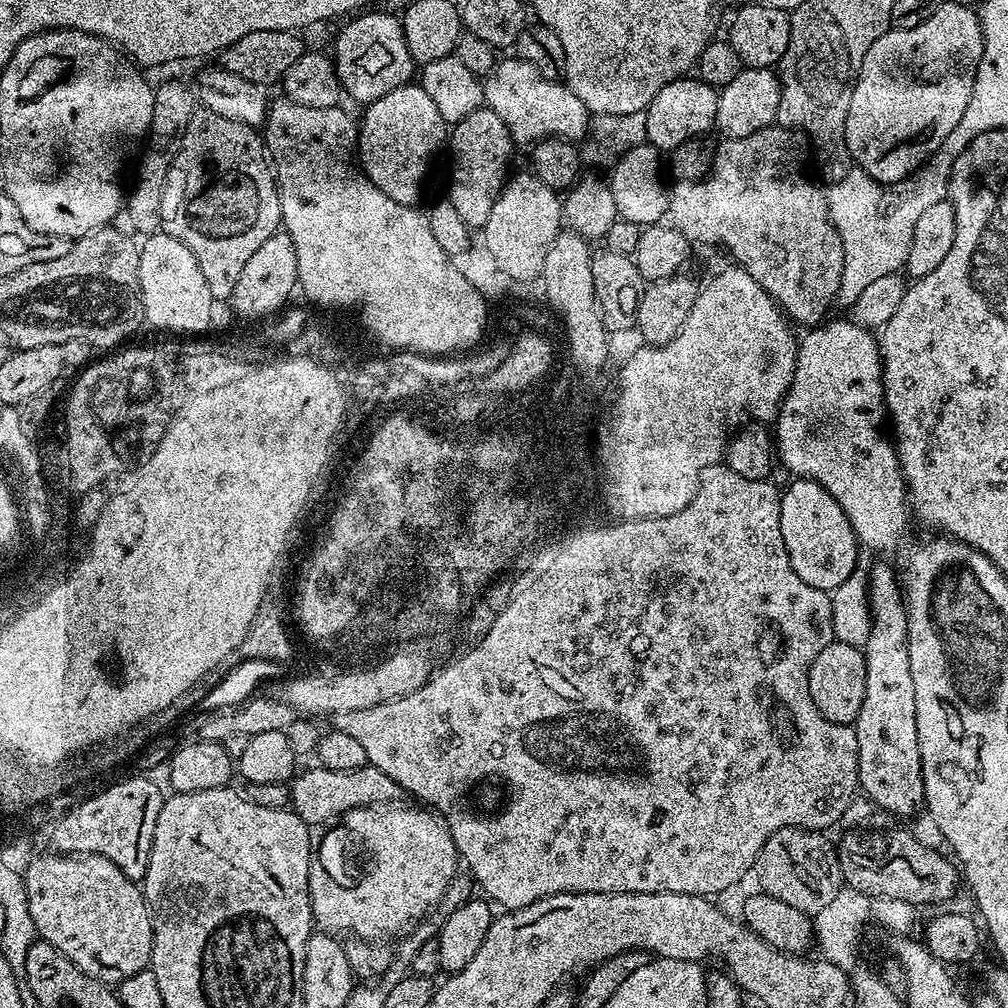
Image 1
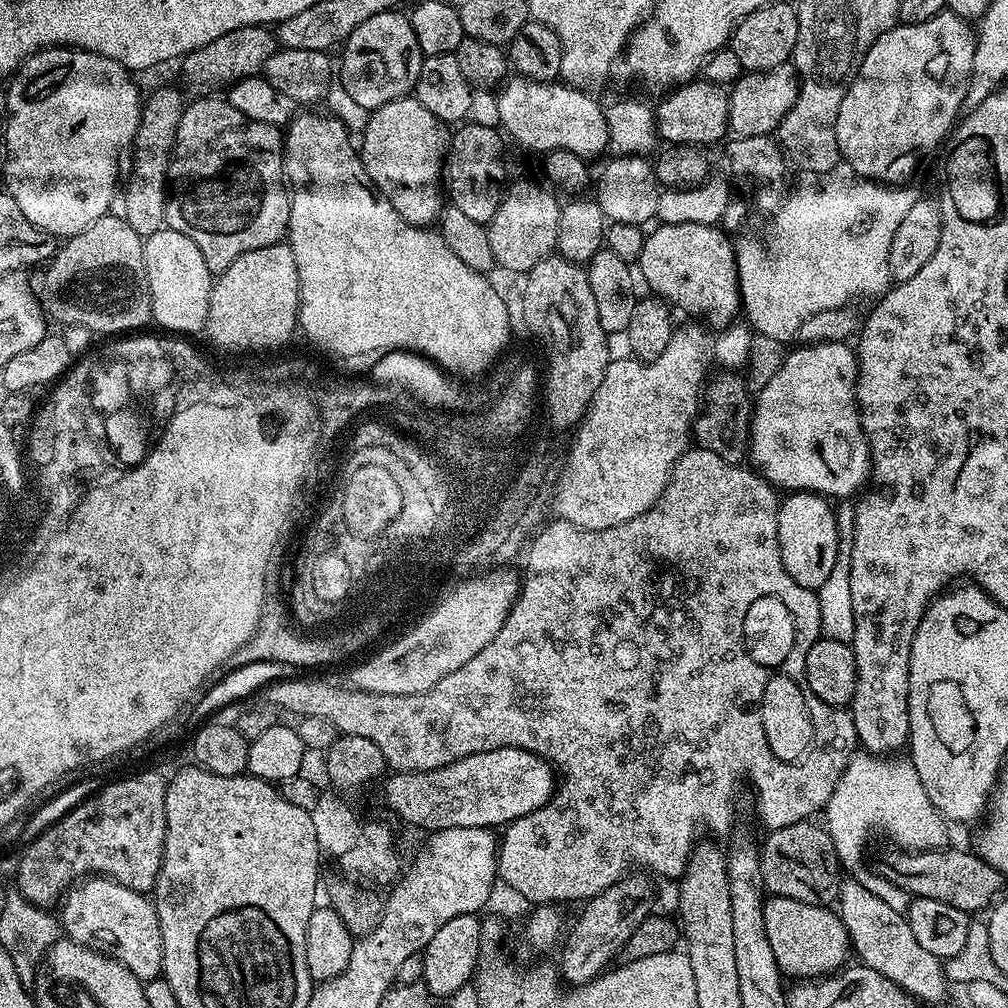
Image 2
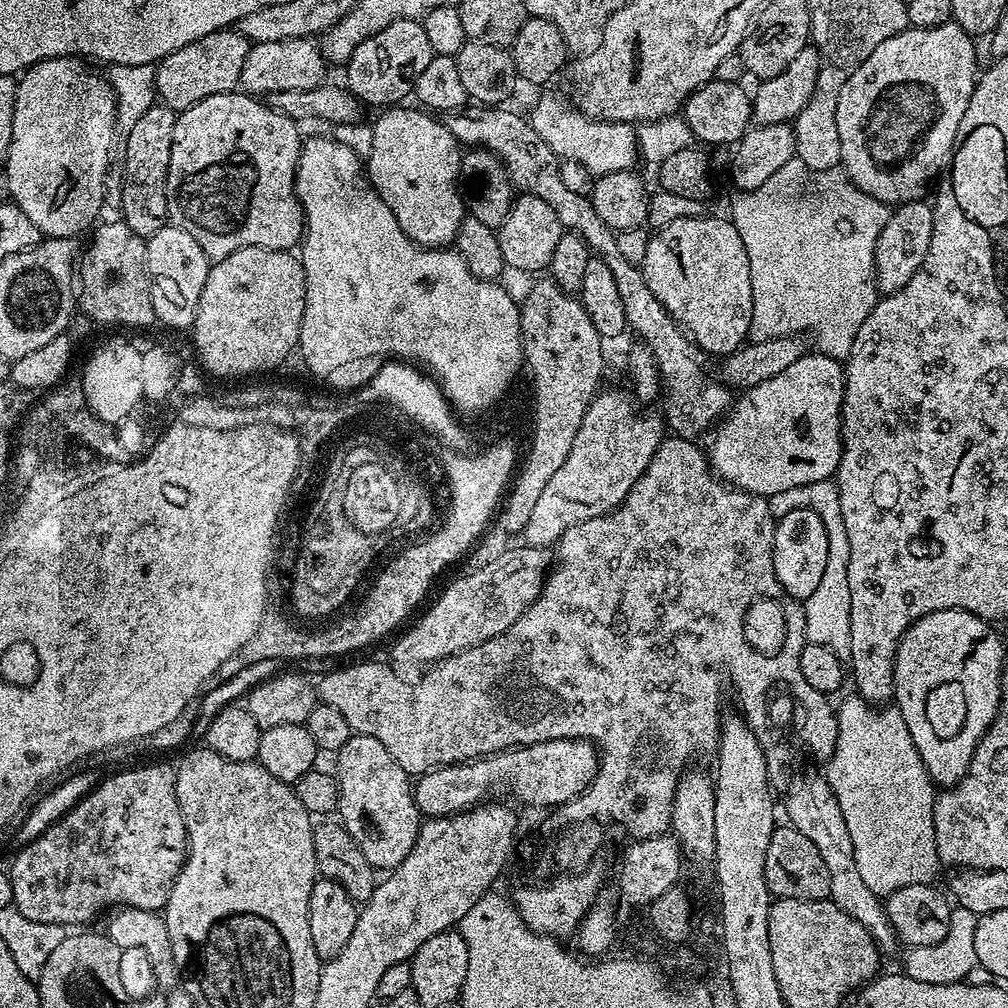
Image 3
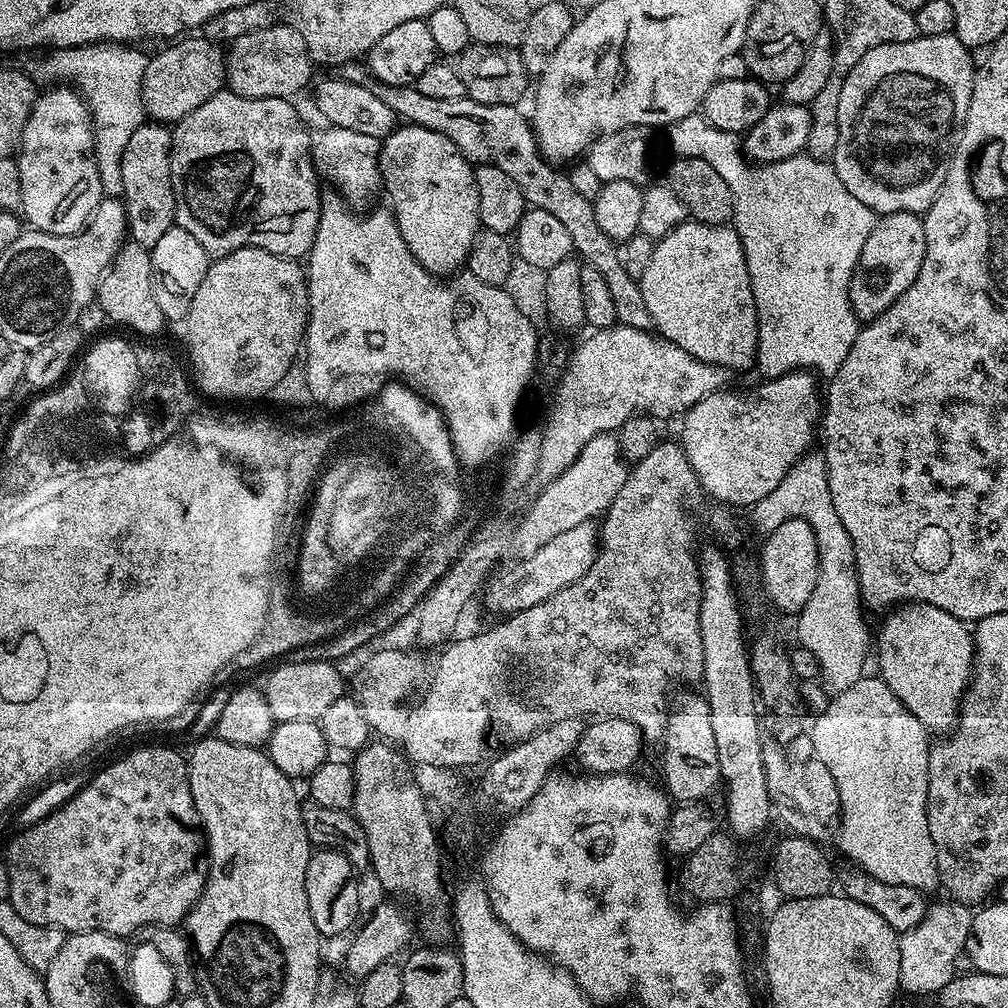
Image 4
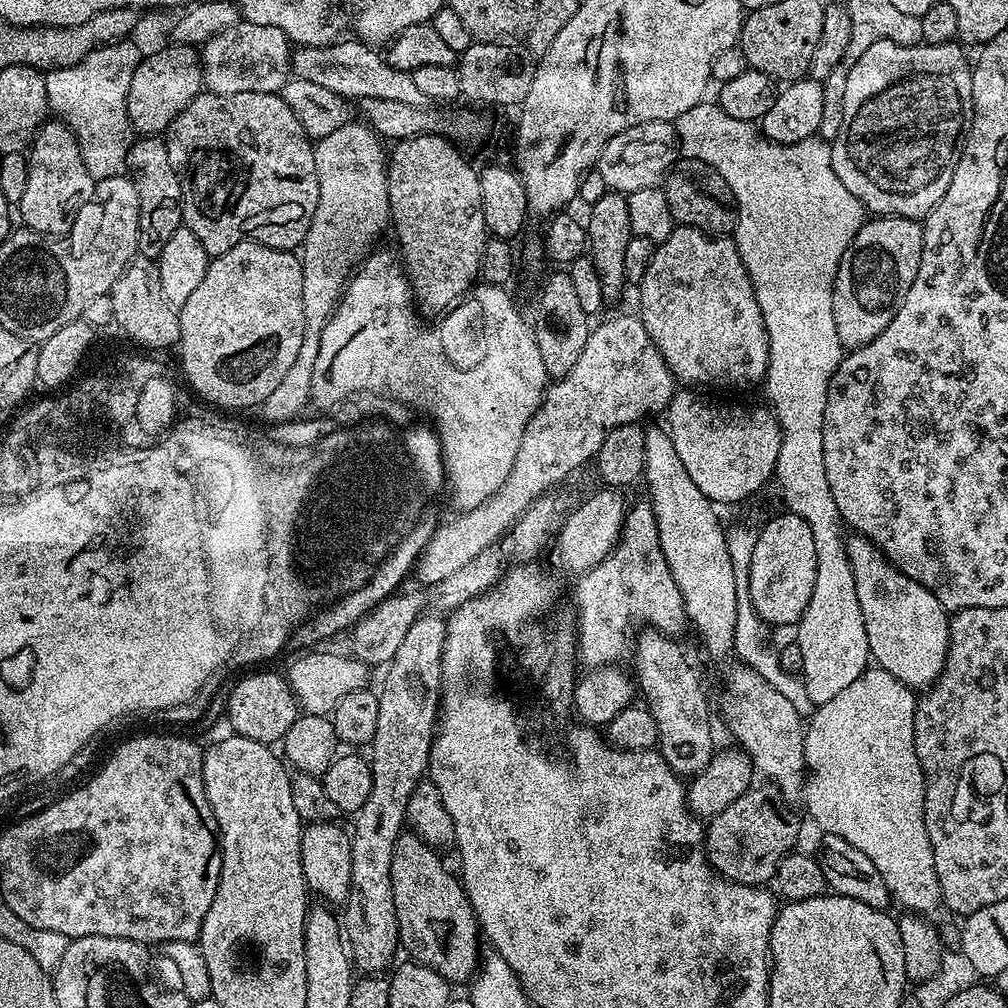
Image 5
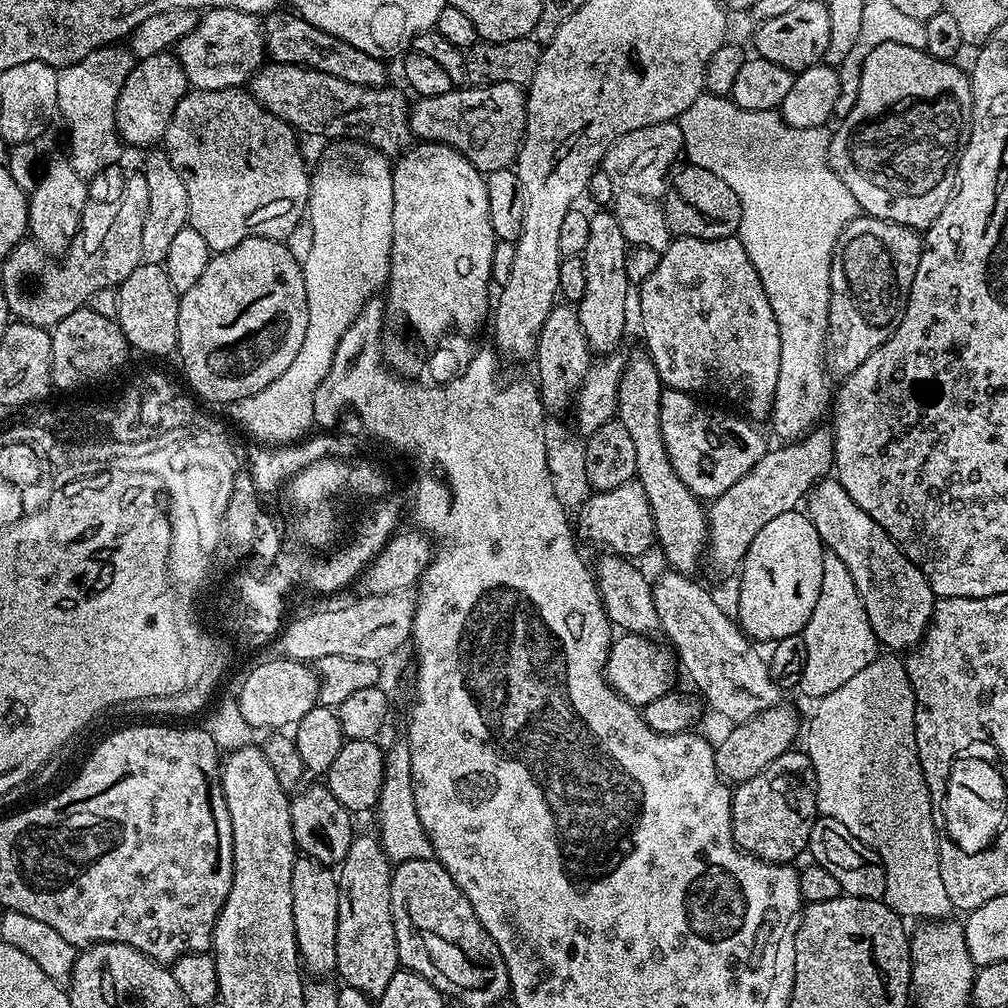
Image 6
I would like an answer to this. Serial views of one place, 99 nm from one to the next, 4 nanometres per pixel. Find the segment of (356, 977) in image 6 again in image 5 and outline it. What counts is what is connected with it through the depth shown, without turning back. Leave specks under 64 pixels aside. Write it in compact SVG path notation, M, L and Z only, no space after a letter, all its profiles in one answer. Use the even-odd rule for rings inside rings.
M421 614L414 626L406 630L406 638L402 638L398 650L394 650L394 658L386 665L384 685L378 688L378 730L374 730L370 745L372 789L370 798L355 812L356 821L350 827L350 894L342 908L342 932L350 945L353 965L364 974L383 973L400 944L390 866L402 835L400 827L406 824L407 804L417 791L416 783L426 776L428 754L442 706L440 662L446 620L443 615L430 615Z

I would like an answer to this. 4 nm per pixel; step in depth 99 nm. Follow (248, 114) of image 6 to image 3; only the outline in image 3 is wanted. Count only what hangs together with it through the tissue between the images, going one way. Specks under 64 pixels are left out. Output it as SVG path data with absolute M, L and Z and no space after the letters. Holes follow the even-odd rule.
M243 90L210 94L179 113L174 122L174 142L170 150L166 202L168 219L198 242L215 262L250 246L270 250L292 250L301 243L306 217L296 196L296 163L300 157L301 125L263 99Z

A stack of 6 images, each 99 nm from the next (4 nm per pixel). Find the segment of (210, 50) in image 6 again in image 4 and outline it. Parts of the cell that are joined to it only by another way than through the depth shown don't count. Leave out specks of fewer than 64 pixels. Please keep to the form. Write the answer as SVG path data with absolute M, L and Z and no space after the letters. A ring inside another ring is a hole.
M277 22L266 30L242 34L242 38L227 45L224 57L227 91L246 98L295 97L295 92L300 92L308 83L313 83L312 71L314 65L306 50L306 42L302 42L302 34L298 34L290 22Z

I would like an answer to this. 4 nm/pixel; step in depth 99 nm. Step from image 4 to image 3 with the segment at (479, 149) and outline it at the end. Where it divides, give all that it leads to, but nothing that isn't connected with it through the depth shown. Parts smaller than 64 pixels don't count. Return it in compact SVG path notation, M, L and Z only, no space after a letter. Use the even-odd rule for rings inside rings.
M468 106L457 110L447 117L446 123L450 134L462 146L469 149L484 148L495 154L503 162L504 168L512 179L513 185L521 193L542 198L558 214L558 222L562 227L578 234L588 244L589 253L610 266L614 274L614 282L618 285L618 294L622 297L622 306L626 309L626 322L629 329L641 341L648 344L653 351L664 386L664 412L666 424L675 435L684 440L695 441L704 431L707 433L714 422L719 421L734 403L733 393L727 383L708 377L709 353L702 351L692 337L681 328L677 320L654 298L650 286L646 286L646 278L641 265L626 262L622 254L618 254L616 232L602 218L598 218L598 210L594 210L591 199L582 194L573 194L562 182L559 156L538 138L538 130L534 130L531 119L511 112L508 106Z

